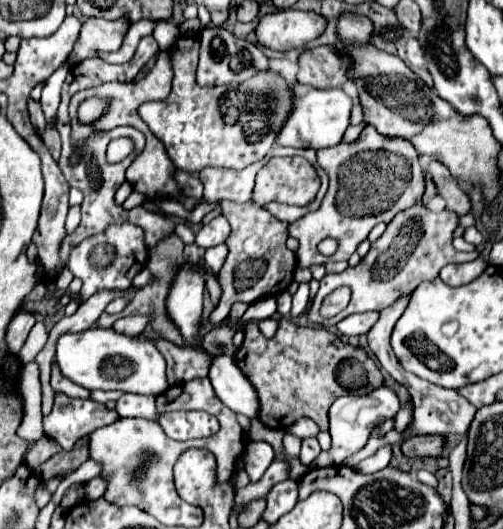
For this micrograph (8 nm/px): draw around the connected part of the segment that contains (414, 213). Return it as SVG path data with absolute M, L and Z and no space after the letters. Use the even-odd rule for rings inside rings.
M416 204L404 212L400 212L386 228L386 232L372 244L370 252L360 260L356 268L348 268L342 274L326 274L320 280L318 294L312 300L312 306L306 314L310 322L322 324L322 326L336 326L342 318L354 314L354 312L370 312L370 310L382 310L396 296L402 296L404 292L412 292L420 282L434 280L438 272L452 262L470 262L478 258L478 252L458 252L452 246L452 232L458 226L458 216L454 212L442 210L442 212L430 212L426 206ZM376 268L376 270L374 270ZM376 274L376 276L374 276ZM348 286L352 288L352 300L350 304L336 314L334 318L324 318L318 314L322 300L334 292L334 288Z

